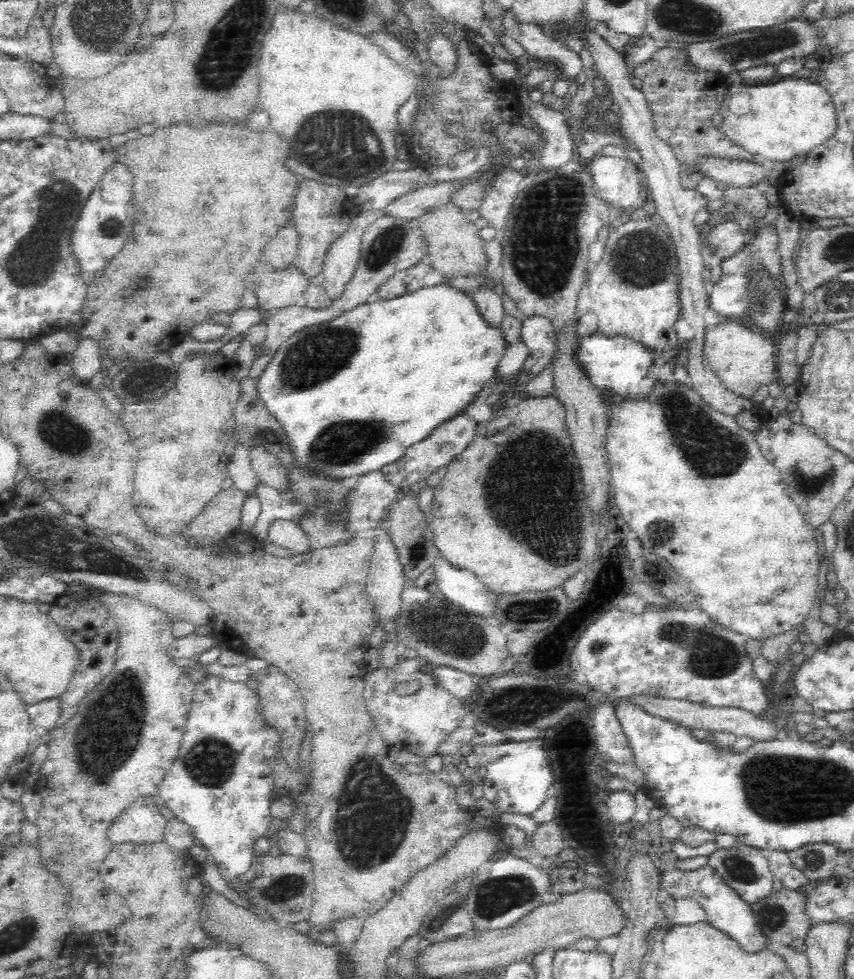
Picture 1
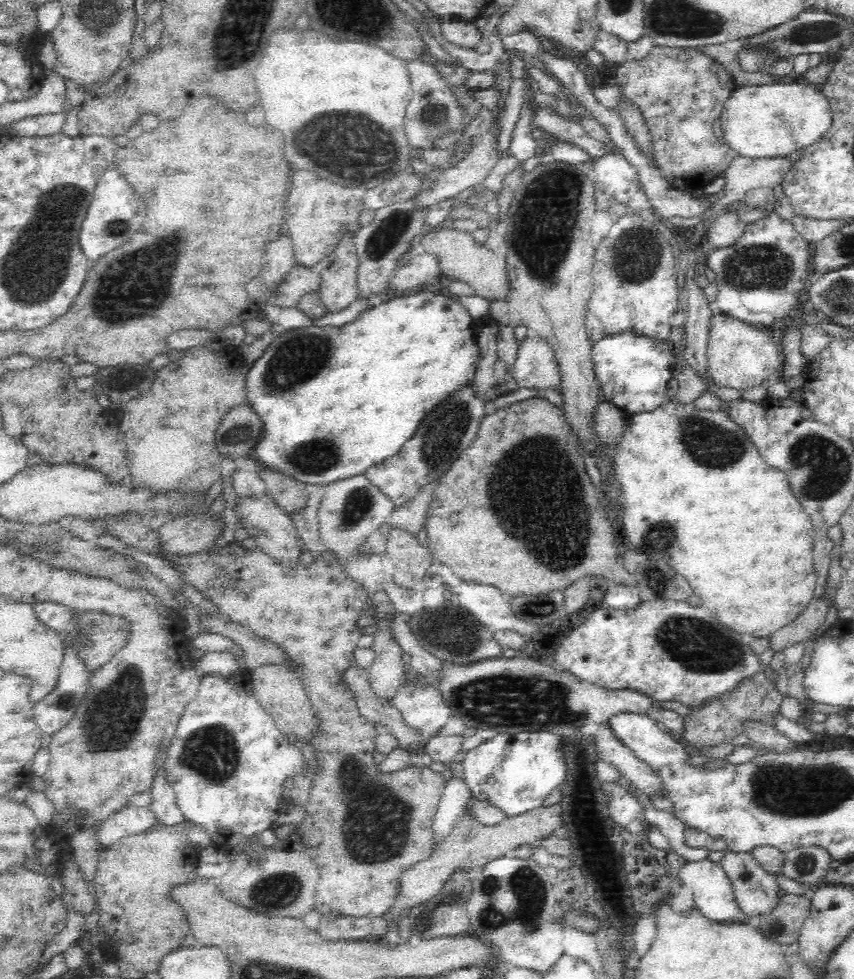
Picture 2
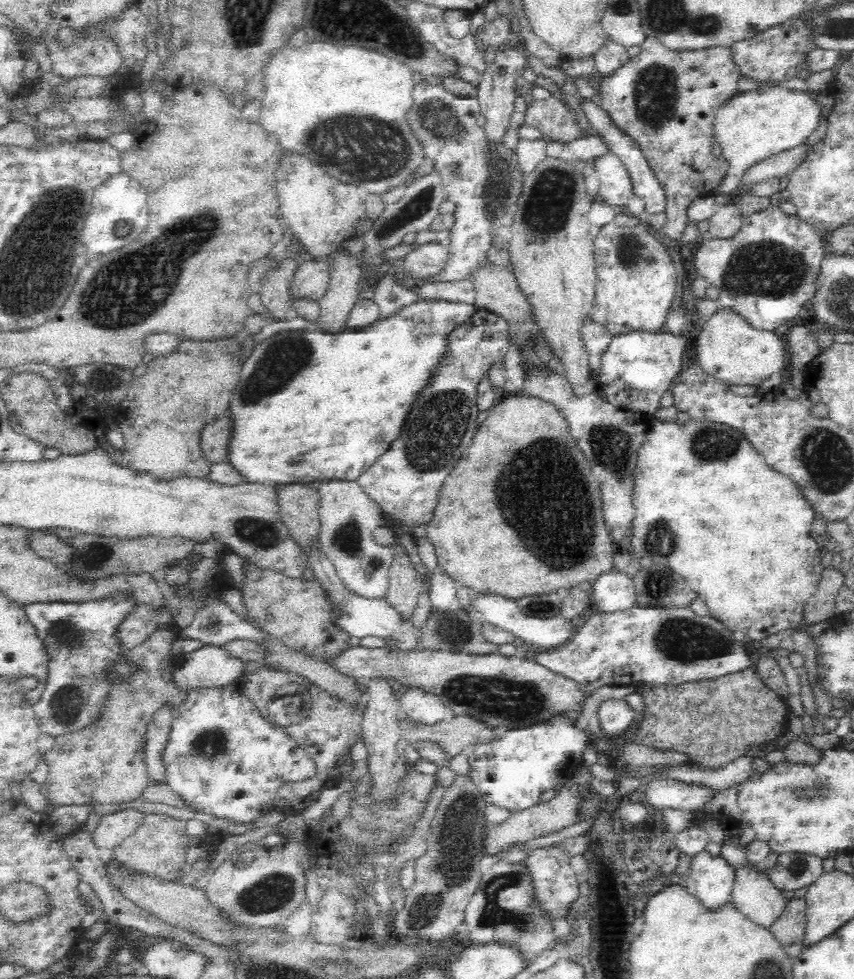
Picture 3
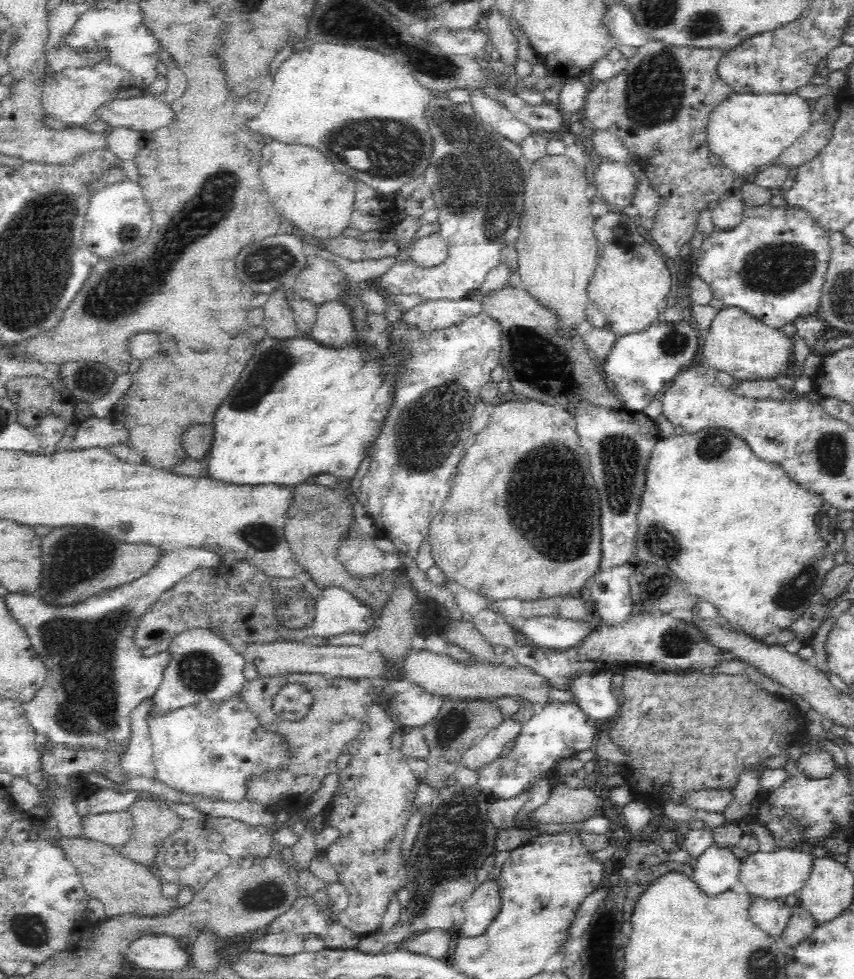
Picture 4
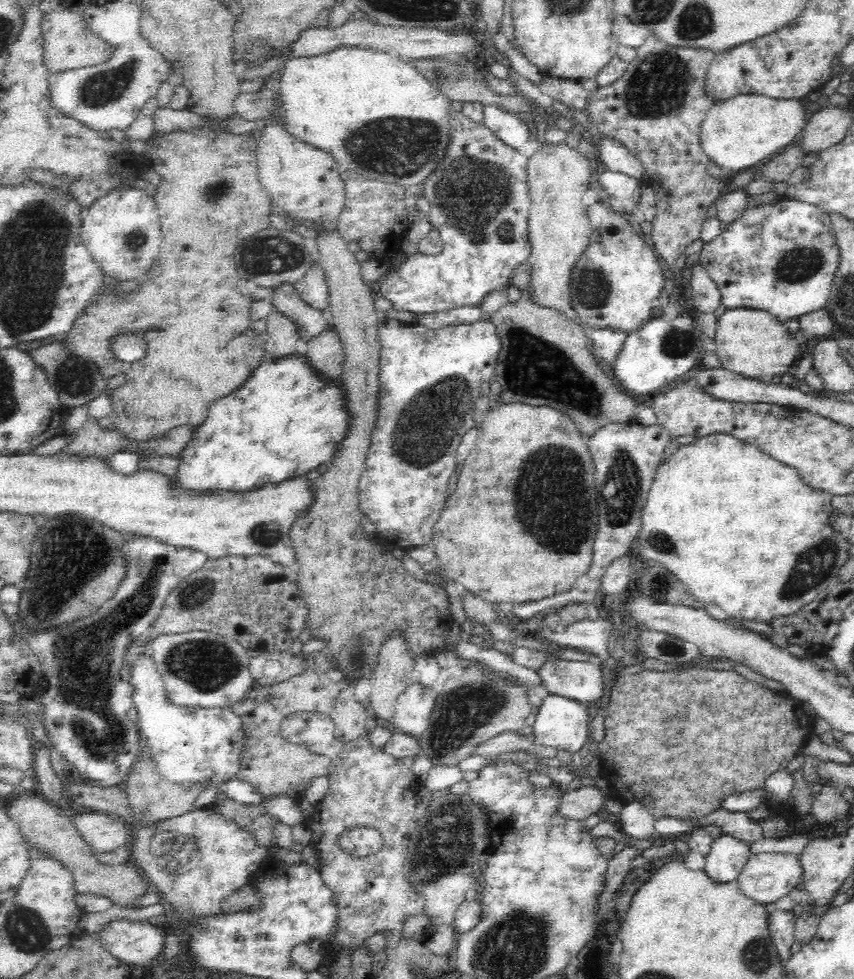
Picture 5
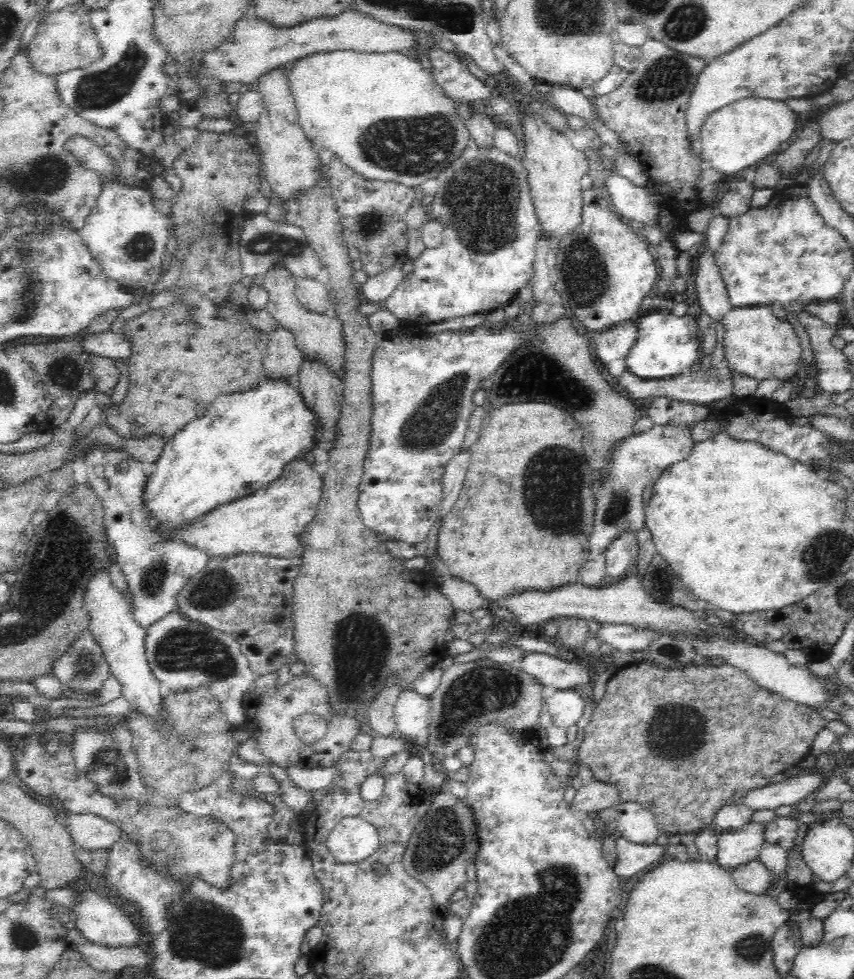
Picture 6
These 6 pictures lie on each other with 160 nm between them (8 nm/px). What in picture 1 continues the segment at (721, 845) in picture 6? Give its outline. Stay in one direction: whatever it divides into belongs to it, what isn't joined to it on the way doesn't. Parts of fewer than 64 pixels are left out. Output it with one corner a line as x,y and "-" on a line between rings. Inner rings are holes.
708,865
700,867
692,872
667,868
659,877
659,887
662,894
670,898
688,898
697,902
704,908
708,915
708,922
713,927
726,933
738,948
746,954
760,954
764,950
773,949
764,931
757,925
751,906
738,893
730,888
723,878
716,874

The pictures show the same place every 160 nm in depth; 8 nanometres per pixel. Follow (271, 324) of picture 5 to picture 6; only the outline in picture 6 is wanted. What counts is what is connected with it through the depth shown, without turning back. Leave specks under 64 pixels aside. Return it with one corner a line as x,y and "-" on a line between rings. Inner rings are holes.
280,324
277,325
274,334
267,339
263,374
268,377
287,378
299,374
300,365
306,358
297,348
294,333

